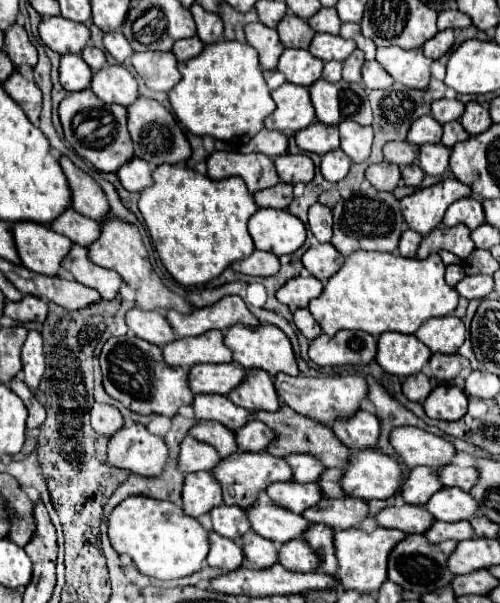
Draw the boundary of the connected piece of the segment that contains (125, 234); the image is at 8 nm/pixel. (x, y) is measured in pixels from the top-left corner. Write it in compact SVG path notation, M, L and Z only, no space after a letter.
M109 214L103 222L101 222L101 236L99 240L95 240L91 246L87 246L87 256L93 264L103 266L103 268L111 268L115 272L119 272L119 276L135 290L137 294L137 306L141 310L177 310L177 312L189 312L191 304L187 300L183 300L181 296L173 294L171 290L167 290L161 282L161 278L153 272L153 266L149 262L149 254L145 250L145 244L141 240L141 234L137 230L135 224L125 222L121 218L117 218L115 214Z

